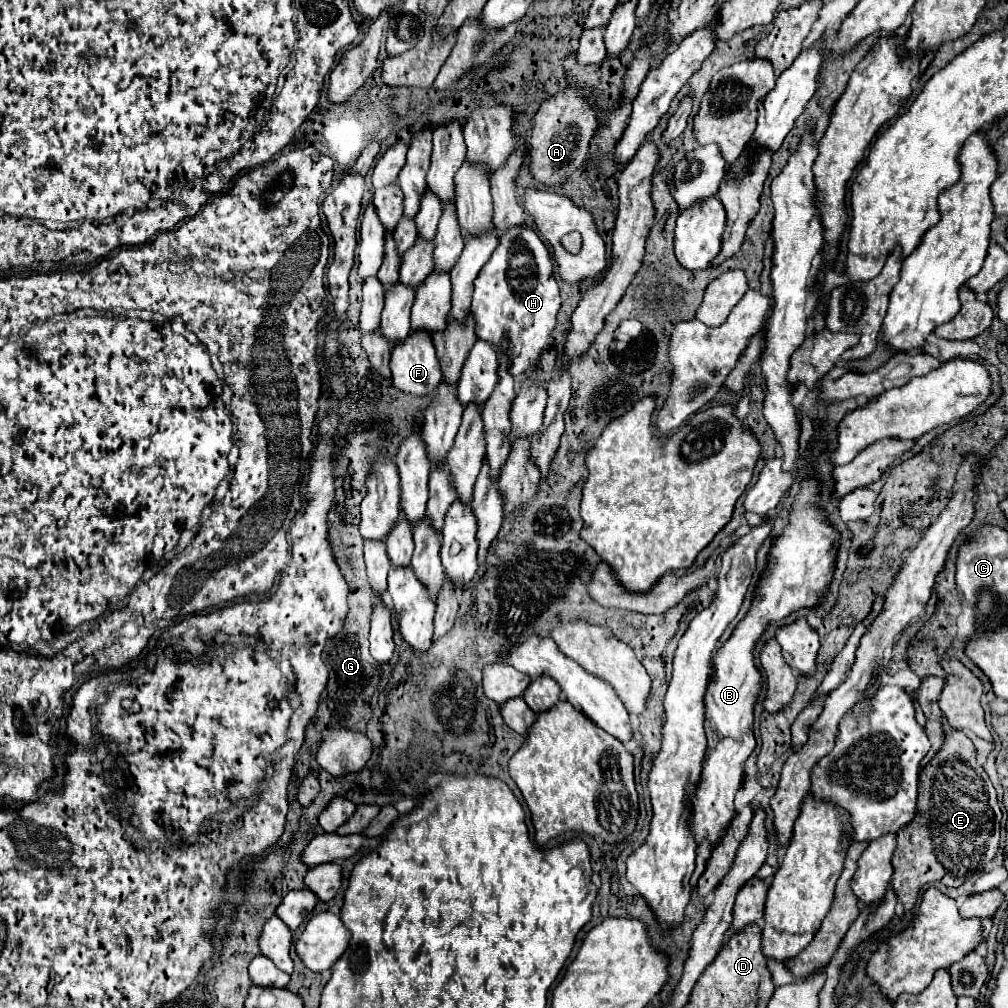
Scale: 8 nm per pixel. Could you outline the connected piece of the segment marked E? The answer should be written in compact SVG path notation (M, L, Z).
M947 730L943 748L919 774L917 816L897 832L897 848L893 854L893 892L897 894L905 912L913 912L919 890L927 882L941 882L949 874L949 880L957 880L957 886L961 886L963 882L977 878L999 850L999 824L1001 810L997 804L997 794L987 772L977 764L973 742L963 732Z

